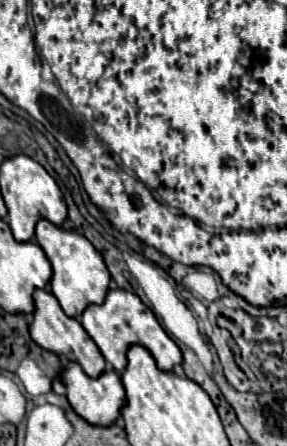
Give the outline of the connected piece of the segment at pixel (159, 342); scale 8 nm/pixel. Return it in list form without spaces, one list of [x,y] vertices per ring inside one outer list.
[[[122,289],[108,291],[104,305],[88,305],[84,315],[80,317],[80,323],[86,329],[86,333],[94,339],[98,349],[102,351],[108,365],[118,373],[126,369],[126,353],[132,345],[142,345],[144,349],[148,349],[162,371],[174,371],[176,365],[182,365],[180,347],[176,345],[176,341],[168,337],[168,333],[162,329],[154,313],[146,309],[146,305],[134,293],[128,293]]]

